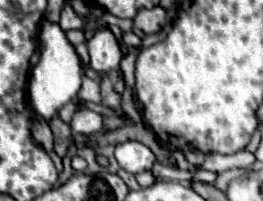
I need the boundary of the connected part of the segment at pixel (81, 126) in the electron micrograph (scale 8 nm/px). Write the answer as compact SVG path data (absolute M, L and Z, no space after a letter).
M79 110L71 120L71 130L77 134L95 134L103 128L103 116L93 110Z

